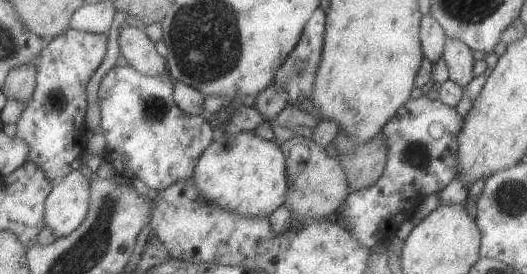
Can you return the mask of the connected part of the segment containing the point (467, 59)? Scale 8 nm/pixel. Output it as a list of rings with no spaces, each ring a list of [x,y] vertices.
[[[447,38],[442,59],[448,68],[451,81],[466,89],[474,78],[473,50],[457,38]]]

